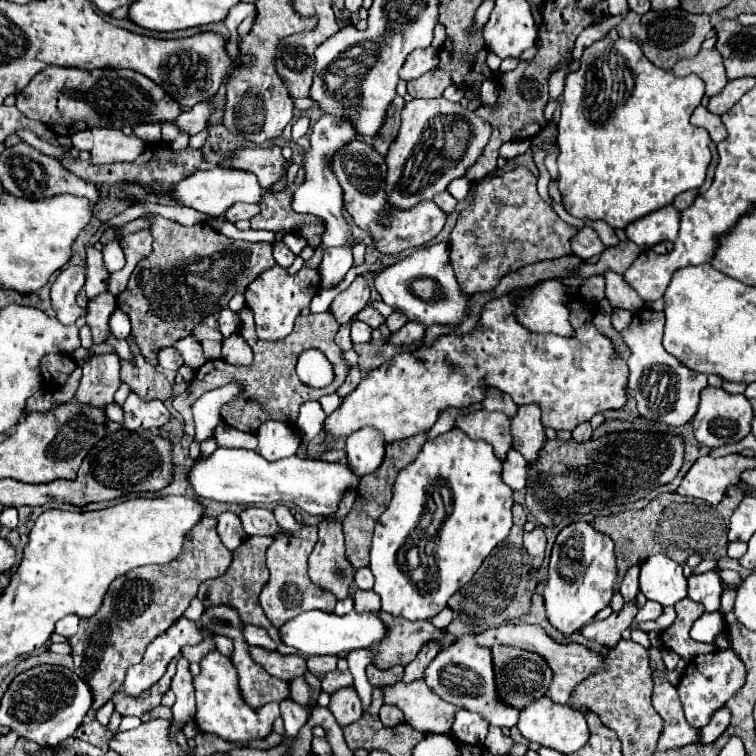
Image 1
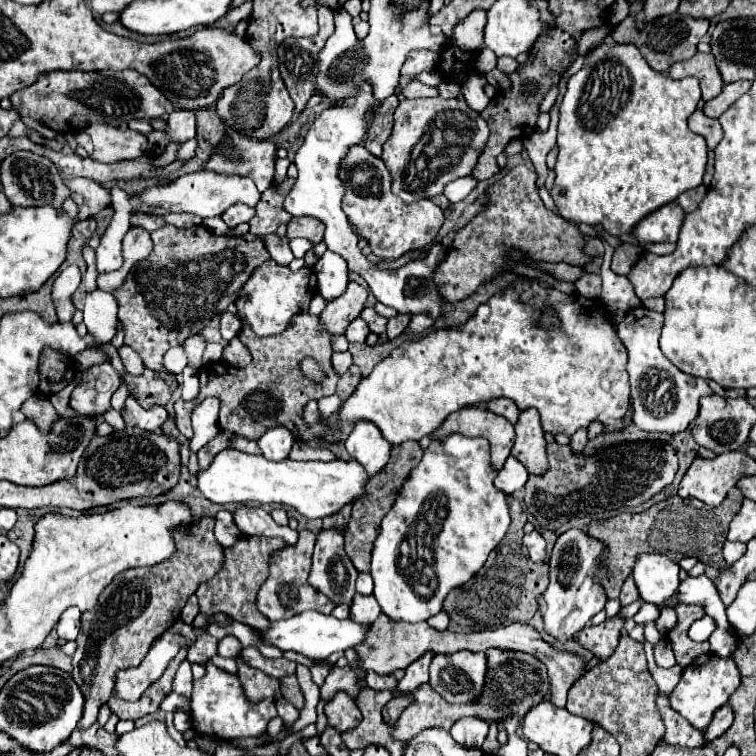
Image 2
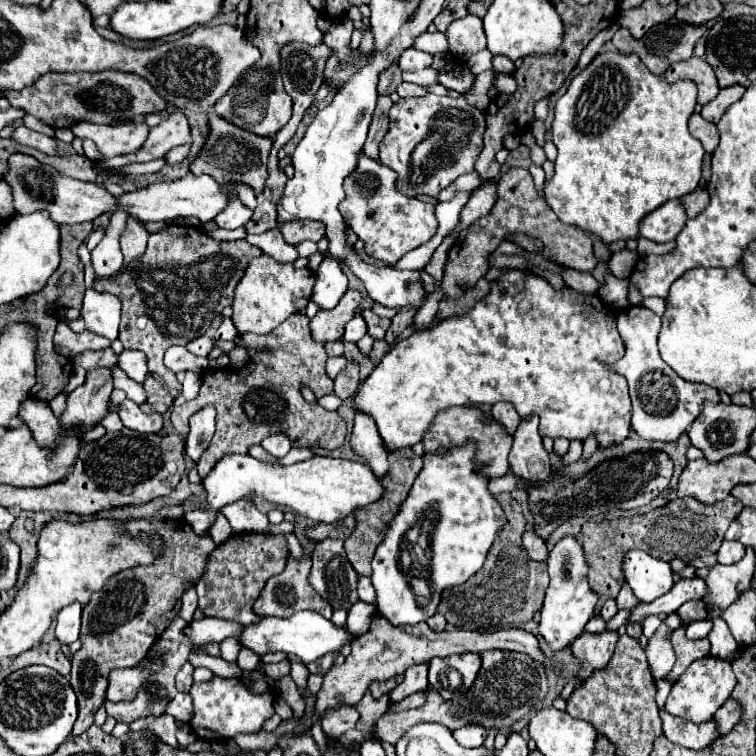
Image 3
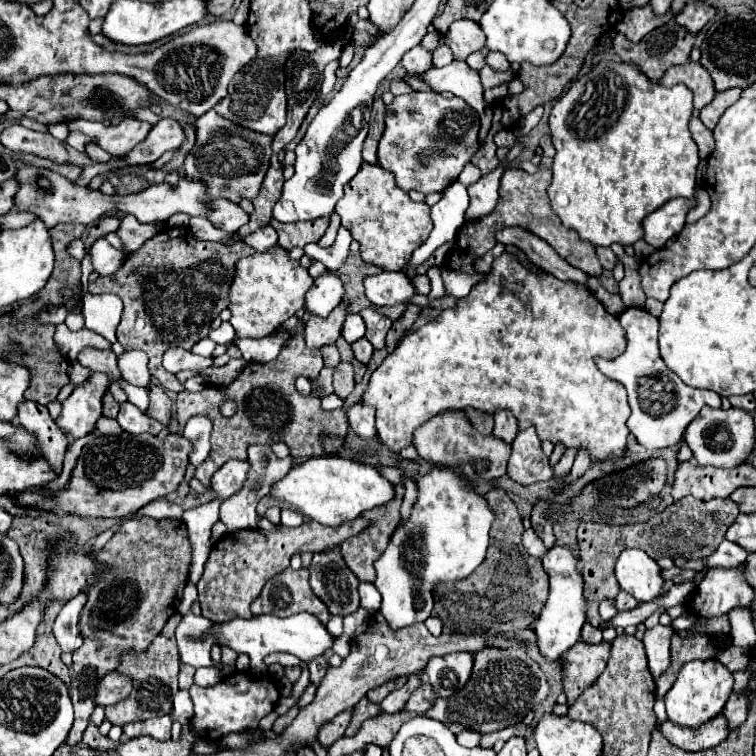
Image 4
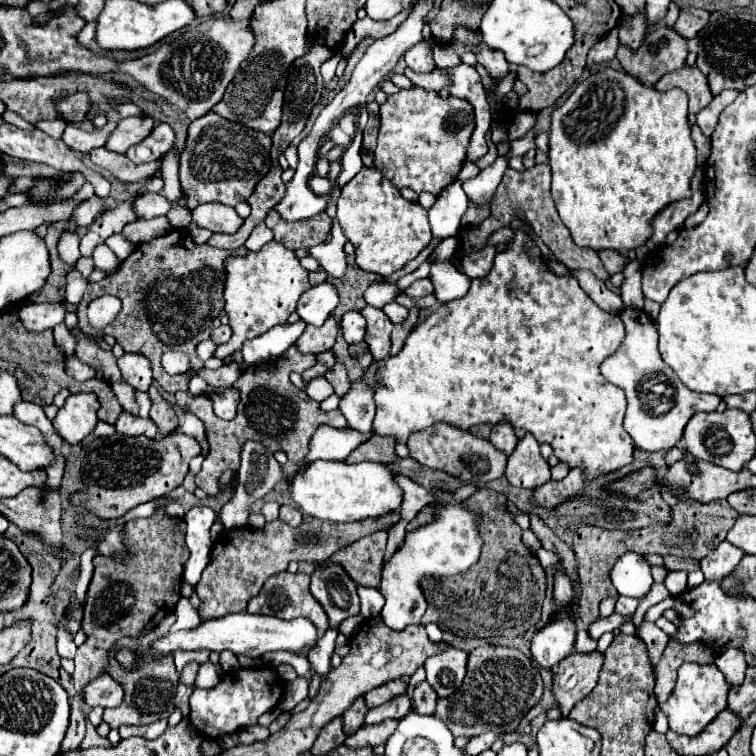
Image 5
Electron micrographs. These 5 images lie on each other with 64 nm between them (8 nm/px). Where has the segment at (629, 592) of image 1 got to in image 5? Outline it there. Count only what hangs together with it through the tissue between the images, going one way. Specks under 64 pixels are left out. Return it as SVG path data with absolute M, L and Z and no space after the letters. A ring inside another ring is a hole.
M620 596L616 602L616 614L620 616L632 616L638 608L638 600L628 600L628 596Z

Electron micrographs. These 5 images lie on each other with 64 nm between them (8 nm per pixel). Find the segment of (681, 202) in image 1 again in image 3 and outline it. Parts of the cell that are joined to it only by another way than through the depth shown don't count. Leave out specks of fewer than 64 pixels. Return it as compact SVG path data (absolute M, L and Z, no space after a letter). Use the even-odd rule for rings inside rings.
M696 188L686 198L682 198L682 202L684 202L684 208L686 208L688 218L694 218L694 216L698 216L708 206L710 196L708 196L708 192L704 188Z

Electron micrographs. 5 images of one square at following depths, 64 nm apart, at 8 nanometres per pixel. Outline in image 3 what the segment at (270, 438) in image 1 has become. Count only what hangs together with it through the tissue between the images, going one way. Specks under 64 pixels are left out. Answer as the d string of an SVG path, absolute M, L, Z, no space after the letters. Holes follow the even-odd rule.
M272 434L272 436L268 436L264 442L262 442L262 446L270 452L270 454L274 454L276 458L284 458L288 452L290 452L290 440L284 436L284 434Z

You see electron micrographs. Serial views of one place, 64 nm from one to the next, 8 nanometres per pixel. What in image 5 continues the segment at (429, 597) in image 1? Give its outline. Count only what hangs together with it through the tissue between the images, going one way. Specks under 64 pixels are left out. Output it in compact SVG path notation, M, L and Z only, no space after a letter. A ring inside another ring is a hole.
M448 504L434 508L436 508L436 520L406 534L400 548L382 568L382 582L378 590L384 594L386 604L380 616L384 624L396 632L404 630L410 624L420 624L420 618L426 610L426 600L420 590L420 580L424 576L464 574L480 558L482 538L478 534L478 514L466 510L462 504Z

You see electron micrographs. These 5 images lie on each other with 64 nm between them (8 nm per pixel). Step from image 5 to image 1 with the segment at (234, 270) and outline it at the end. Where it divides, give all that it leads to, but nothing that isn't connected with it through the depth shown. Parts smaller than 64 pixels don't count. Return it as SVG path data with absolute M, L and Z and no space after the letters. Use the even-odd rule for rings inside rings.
M274 264L272 268L264 270L244 292L244 298L246 298L244 304L254 314L254 324L256 324L258 336L262 340L280 340L280 338L288 336L292 332L294 320L298 318L298 314L304 308L308 308L310 300L318 294L318 290L320 290L320 276L312 268L304 266L304 268L300 268L300 272L288 274L284 268Z

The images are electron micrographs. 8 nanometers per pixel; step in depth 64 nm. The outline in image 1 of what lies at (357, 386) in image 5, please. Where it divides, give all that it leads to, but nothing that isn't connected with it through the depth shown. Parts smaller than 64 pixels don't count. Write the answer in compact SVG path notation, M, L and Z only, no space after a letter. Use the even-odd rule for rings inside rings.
M364 426L352 432L352 436L348 436L346 440L348 464L356 468L358 476L372 474L384 460L384 448L386 448L384 436L376 428Z

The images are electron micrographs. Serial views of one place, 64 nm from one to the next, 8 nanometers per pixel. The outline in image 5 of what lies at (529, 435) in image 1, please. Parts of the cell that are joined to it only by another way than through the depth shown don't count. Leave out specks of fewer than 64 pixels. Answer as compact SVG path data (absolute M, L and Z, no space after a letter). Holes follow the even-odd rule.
M524 436L514 454L508 458L506 480L516 488L538 488L550 480L550 466L540 456L540 444L532 436Z

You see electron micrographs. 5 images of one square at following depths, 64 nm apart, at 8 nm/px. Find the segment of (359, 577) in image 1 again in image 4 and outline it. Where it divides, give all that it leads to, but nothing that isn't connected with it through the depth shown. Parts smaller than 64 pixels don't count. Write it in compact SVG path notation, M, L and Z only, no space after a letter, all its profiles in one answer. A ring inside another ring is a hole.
M360 582L360 606L364 610L370 610L370 614L376 614L380 610L380 602L382 602L382 596L374 588L374 584L362 584Z

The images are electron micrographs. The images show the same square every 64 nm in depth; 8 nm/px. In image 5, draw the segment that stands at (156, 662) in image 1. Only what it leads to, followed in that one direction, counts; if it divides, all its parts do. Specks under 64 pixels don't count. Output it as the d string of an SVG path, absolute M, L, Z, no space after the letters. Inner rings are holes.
M108 674L94 678L88 686L82 688L82 700L88 708L116 708L122 702L124 692L120 692L120 684L112 680Z

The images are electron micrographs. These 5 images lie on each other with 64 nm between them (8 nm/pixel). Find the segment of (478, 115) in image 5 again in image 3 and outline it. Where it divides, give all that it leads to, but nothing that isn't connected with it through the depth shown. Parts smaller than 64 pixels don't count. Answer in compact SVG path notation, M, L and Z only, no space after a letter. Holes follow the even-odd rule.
M452 62L438 72L438 84L460 94L468 94L472 90L474 78L476 76L470 72L466 62Z

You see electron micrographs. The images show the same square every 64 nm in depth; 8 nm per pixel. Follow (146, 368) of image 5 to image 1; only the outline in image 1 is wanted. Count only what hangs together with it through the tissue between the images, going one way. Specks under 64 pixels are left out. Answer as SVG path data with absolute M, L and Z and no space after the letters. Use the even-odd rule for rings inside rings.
M110 336L110 338L108 338L108 344L112 344L112 346L116 348L116 352L118 352L118 356L120 356L122 360L128 360L128 362L134 360L132 350L130 350L130 346L128 346L126 340L116 340L114 336Z

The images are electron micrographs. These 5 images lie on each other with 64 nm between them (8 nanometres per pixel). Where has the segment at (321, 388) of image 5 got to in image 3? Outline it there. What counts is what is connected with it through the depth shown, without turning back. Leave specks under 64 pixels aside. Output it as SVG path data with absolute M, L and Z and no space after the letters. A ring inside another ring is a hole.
M338 356L338 358L328 358L328 362L326 362L326 374L328 374L328 378L336 378L336 374L342 370L346 366L346 358L344 356Z

